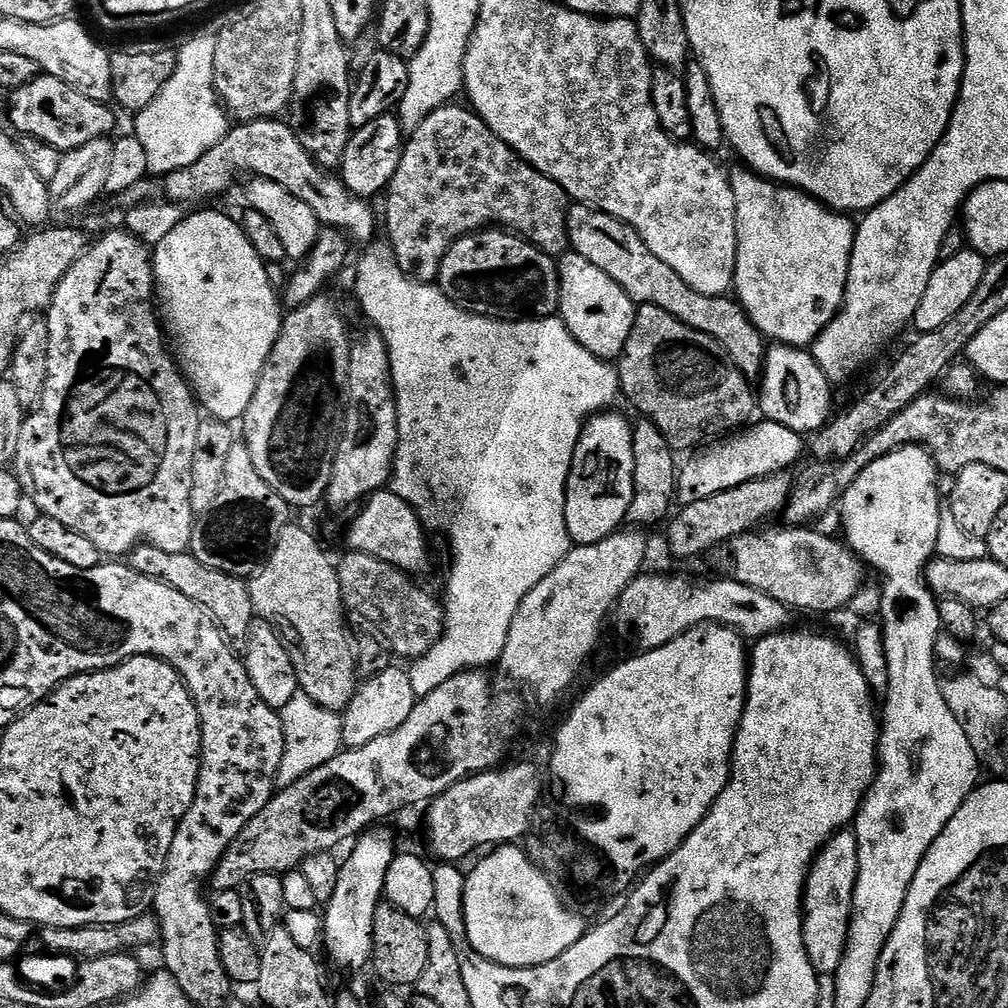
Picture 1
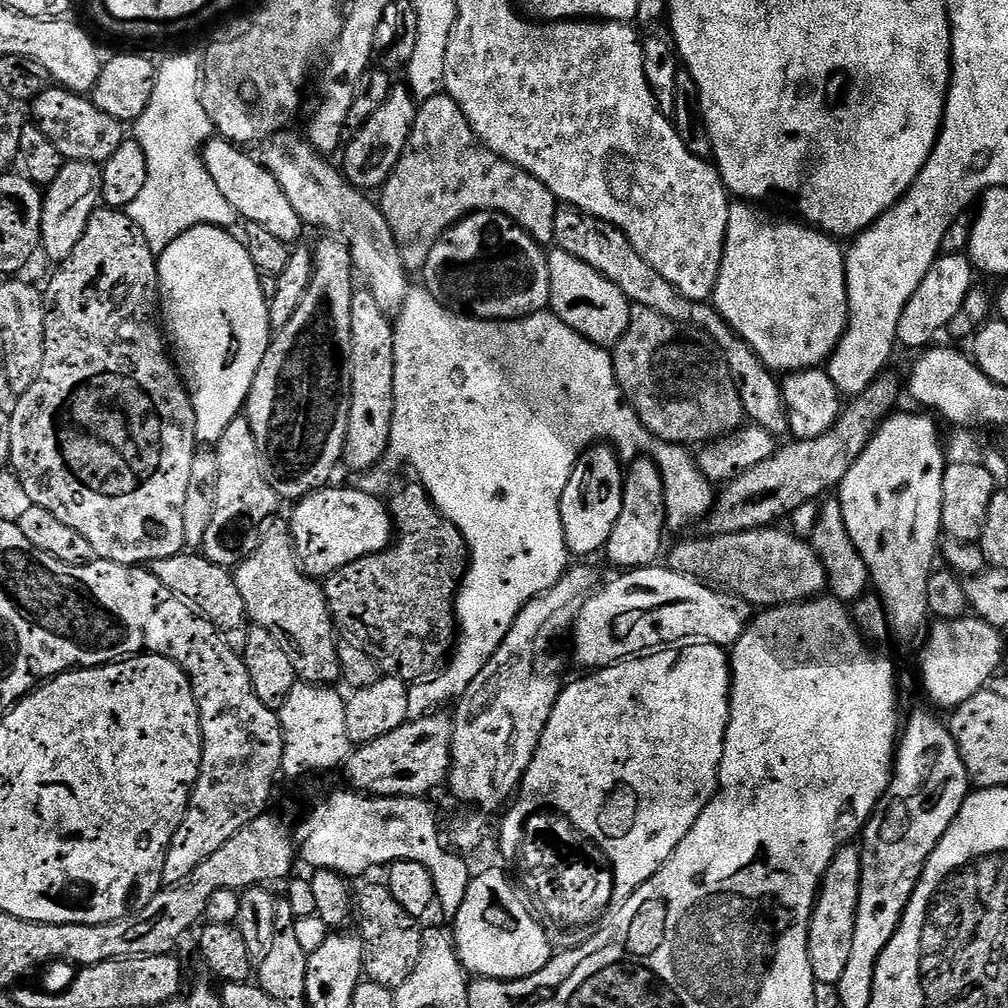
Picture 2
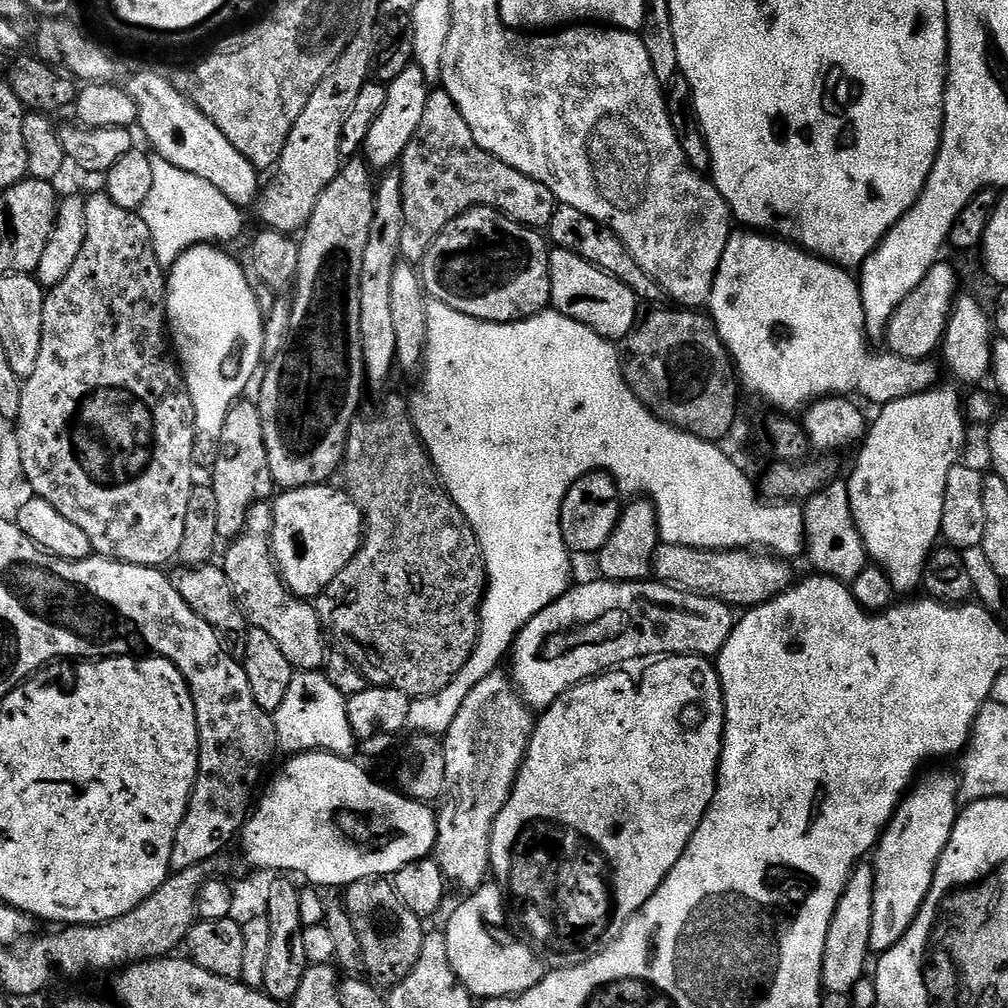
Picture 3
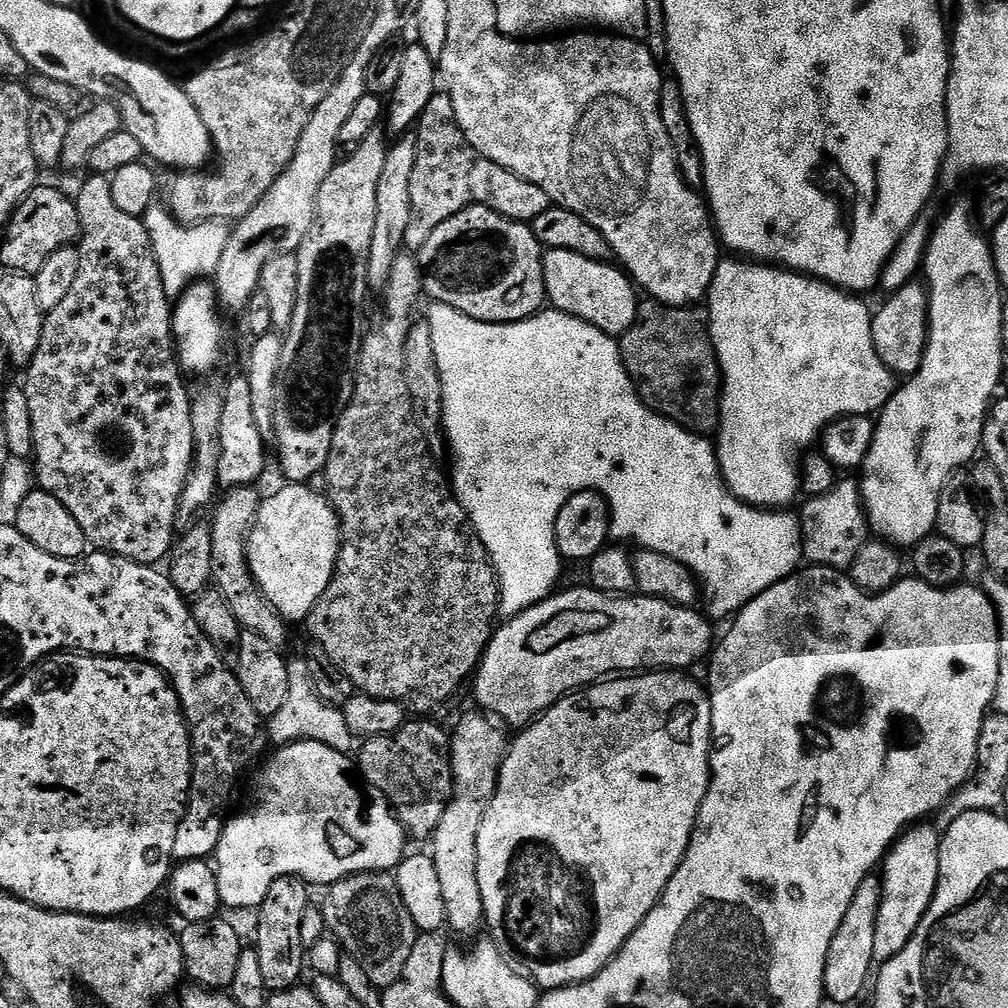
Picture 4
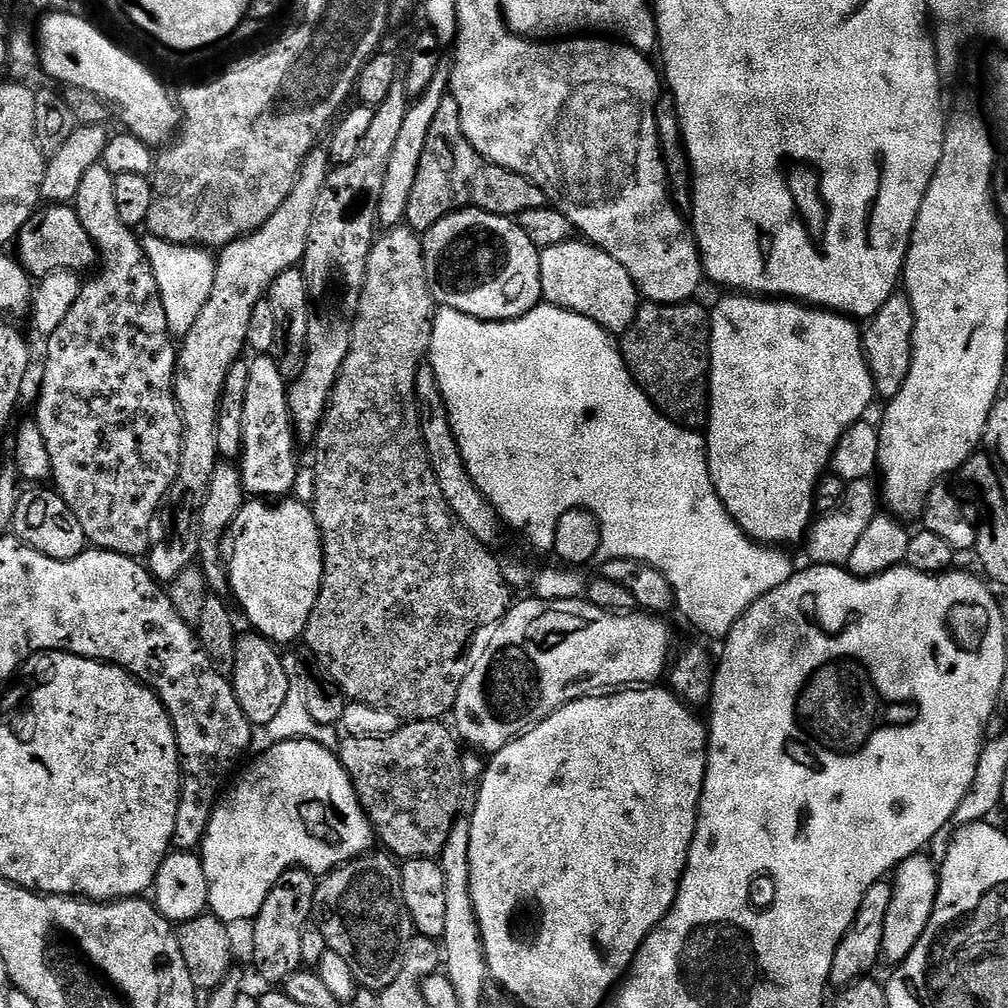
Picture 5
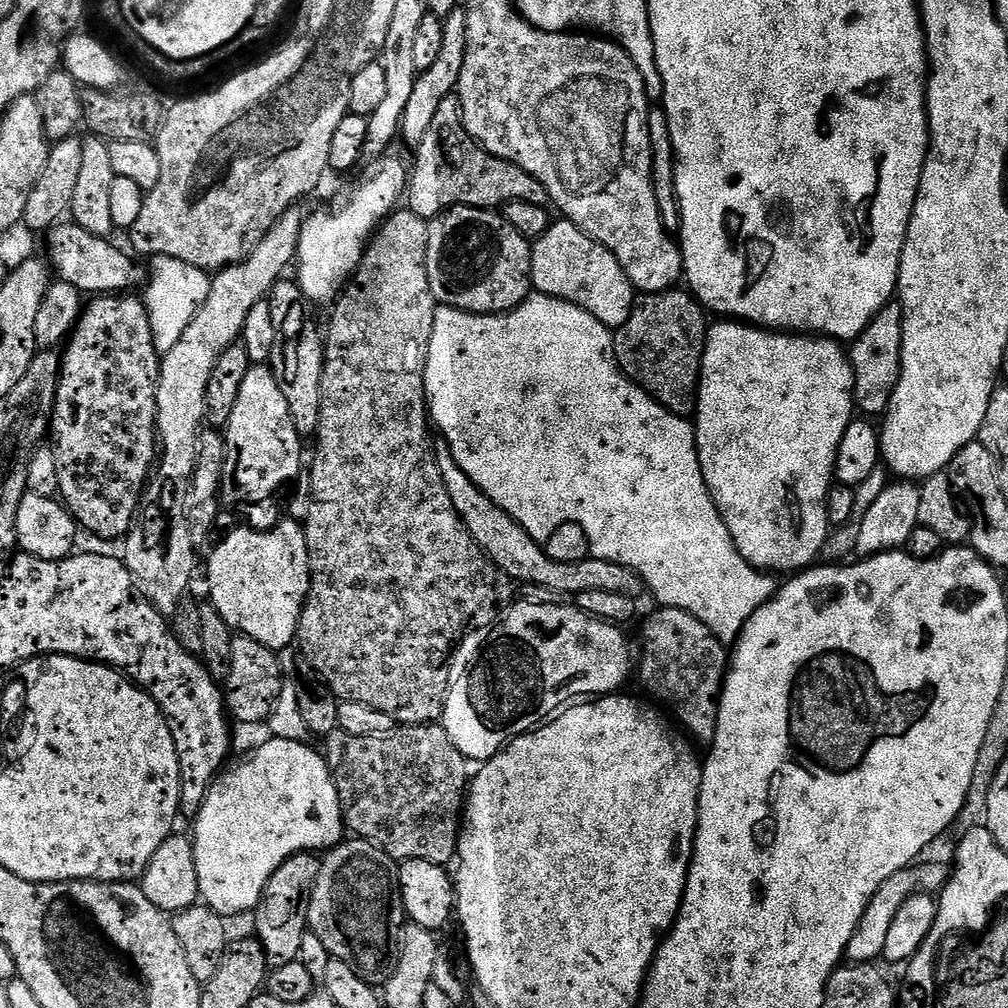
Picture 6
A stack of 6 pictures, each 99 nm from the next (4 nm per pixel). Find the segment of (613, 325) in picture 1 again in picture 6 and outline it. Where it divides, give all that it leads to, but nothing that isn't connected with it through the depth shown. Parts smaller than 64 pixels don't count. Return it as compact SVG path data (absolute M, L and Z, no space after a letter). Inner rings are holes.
M569 220L557 221L549 223L546 234L531 245L533 289L541 296L553 296L586 310L610 330L622 327L630 318L634 289L618 258Z

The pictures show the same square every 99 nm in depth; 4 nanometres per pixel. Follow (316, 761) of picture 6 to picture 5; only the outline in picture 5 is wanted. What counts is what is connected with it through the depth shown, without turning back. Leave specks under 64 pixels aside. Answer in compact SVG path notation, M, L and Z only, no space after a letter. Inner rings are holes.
M306 739L287 740L282 743L274 742L268 747L270 748L262 753L253 764L247 766L246 770L239 776L233 790L229 793L227 791L220 798L215 810L211 814L210 826L207 827L207 832L200 847L203 869L206 870L207 884L210 886L209 911L227 924L236 920L255 919L255 916L262 908L262 904L269 896L270 890L277 884L278 878L281 877L281 874L288 872L289 869L304 867L312 875L324 876L333 869L339 868L341 864L346 864L358 856L370 852L376 840L375 829L364 812L352 779L345 767L342 766L339 755L333 749Z

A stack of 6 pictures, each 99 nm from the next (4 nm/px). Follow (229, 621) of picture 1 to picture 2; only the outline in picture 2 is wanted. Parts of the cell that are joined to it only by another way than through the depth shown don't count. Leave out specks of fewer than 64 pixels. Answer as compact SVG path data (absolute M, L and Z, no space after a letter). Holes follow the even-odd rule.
M185 550L170 558L153 560L150 571L166 590L170 590L181 600L188 601L200 615L206 617L219 630L224 641L236 652L243 653L248 637L250 621L246 602L242 602L242 593L238 591L238 582L229 569L210 562L203 554Z

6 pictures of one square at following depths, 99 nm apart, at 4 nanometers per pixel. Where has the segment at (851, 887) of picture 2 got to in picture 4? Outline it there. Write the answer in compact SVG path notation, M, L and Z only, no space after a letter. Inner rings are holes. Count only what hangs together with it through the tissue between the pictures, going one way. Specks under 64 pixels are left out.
M873 874L858 886L858 894L854 894L854 902L850 902L850 910L846 910L846 918L842 918L842 926L838 926L826 954L824 995L842 1006L854 1003L863 994L874 972L874 926L878 922L881 883L881 877Z

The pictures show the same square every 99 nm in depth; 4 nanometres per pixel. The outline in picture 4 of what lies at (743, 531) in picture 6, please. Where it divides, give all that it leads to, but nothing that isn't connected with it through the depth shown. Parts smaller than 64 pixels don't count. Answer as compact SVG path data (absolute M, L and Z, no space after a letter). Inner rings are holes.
M724 258L716 267L714 278L708 287L706 297L706 315L708 329L712 335L712 345L716 351L716 361L720 364L722 373L722 395L720 398L720 426L714 433L716 461L720 467L720 477L729 492L733 492L742 503L761 510L784 510L800 491L800 461L805 452L813 447L812 444L821 439L822 433L829 424L841 416L872 416L879 413L888 403L892 393L898 387L897 377L885 367L878 358L872 342L873 313L863 304L859 295L845 292L825 280L815 280L803 272L794 272L779 266L753 262L747 258Z

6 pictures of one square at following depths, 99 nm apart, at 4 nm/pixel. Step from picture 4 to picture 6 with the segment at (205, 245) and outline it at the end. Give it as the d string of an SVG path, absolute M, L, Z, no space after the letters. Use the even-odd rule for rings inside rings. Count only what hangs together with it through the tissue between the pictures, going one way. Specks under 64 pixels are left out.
M153 256L150 264L152 272L150 268L150 279L146 284L148 293L143 293L142 299L148 309L150 330L154 334L156 349L163 354L178 343L178 338L182 338L182 330L186 330L186 326L194 322L194 314L198 314L202 302L206 302L206 294L210 294L212 276L198 266L190 266L178 258Z

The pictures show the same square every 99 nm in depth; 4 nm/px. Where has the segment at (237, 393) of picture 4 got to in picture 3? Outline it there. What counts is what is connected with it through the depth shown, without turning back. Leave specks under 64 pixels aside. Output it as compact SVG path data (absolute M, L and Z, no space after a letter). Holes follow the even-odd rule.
M248 398L237 400L226 414L218 454L211 466L210 475L210 487L214 490L214 499L218 501L218 534L221 541L231 542L243 530L250 509L267 501L267 496L271 497L274 492L270 462L266 462L266 442L262 438L260 409L253 401L251 404Z

